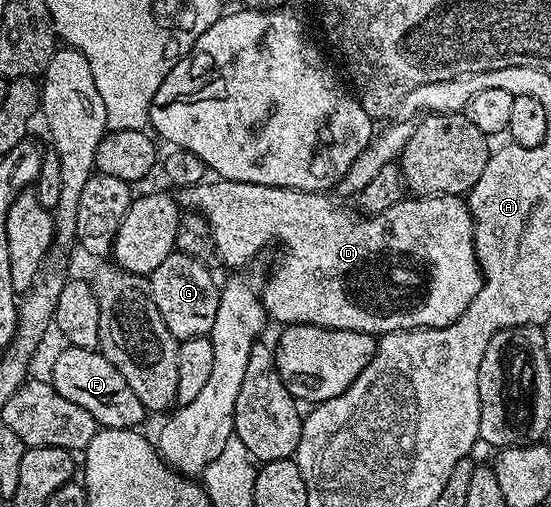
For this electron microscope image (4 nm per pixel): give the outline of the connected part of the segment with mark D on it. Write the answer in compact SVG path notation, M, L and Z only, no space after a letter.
M211 178L206 182L193 185L191 188L182 189L181 200L184 205L190 206L207 220L211 228L211 237L215 243L215 255L221 261L224 260L231 270L239 270L242 264L247 264L262 248L267 248L276 240L283 247L283 253L279 256L279 265L275 273L267 280L267 285L261 288L261 301L266 315L276 320L279 326L292 324L312 324L315 327L323 327L335 330L361 331L372 334L385 332L400 332L401 330L413 330L414 328L444 328L457 318L473 302L473 298L481 290L483 274L479 270L479 260L475 256L475 226L471 223L471 210L467 206L463 196L416 196L404 198L389 210L363 215L358 211L350 212L342 208L335 200L330 200L330 195L317 192L298 192L295 188L274 188L273 186L261 186L249 182L233 182L222 178Z

